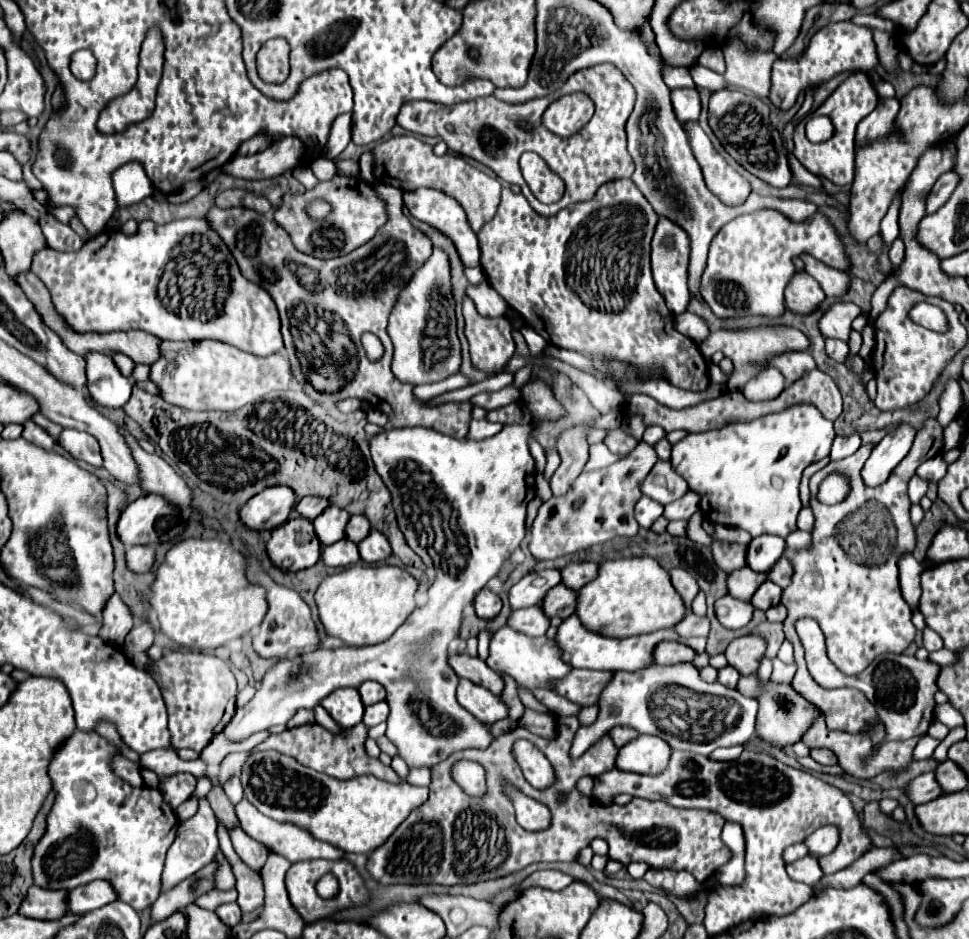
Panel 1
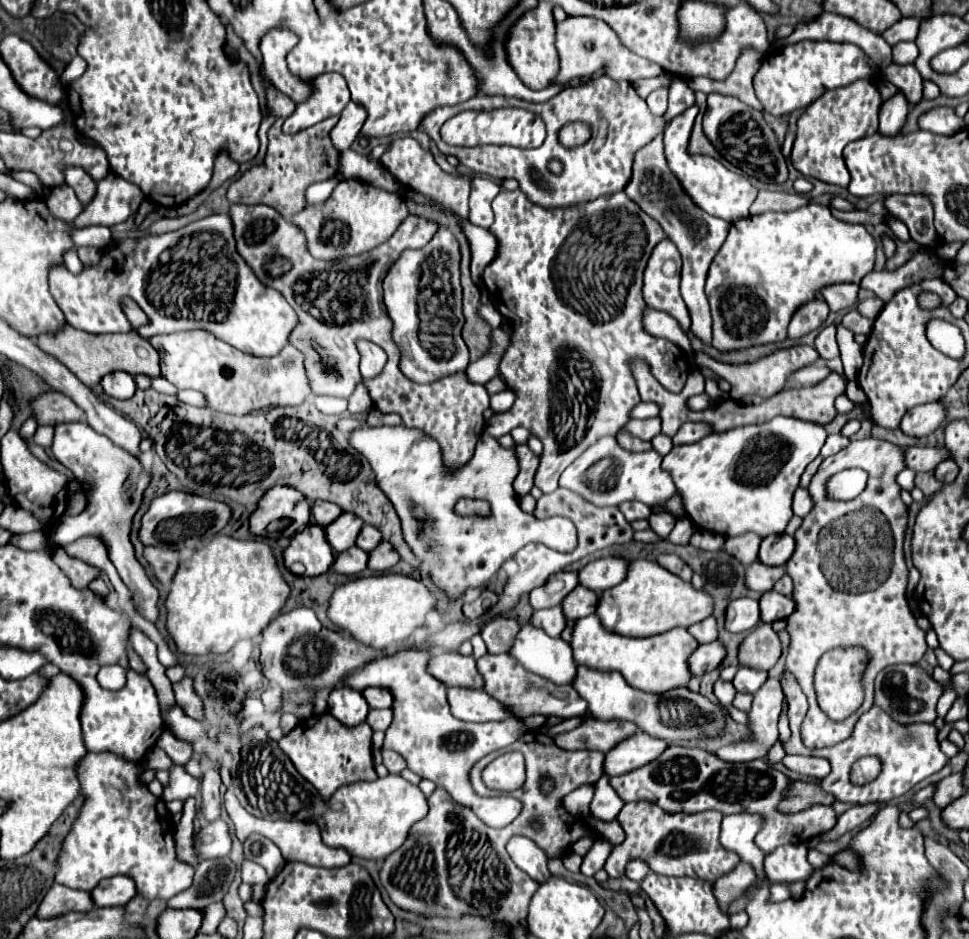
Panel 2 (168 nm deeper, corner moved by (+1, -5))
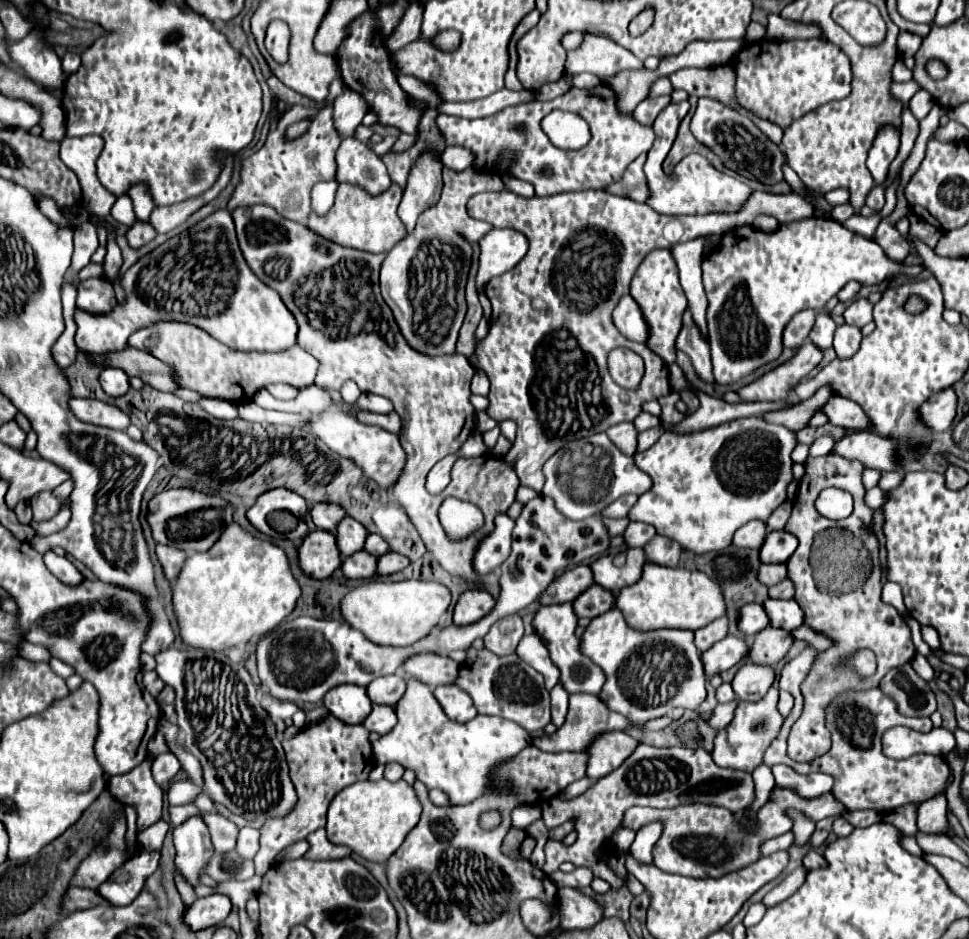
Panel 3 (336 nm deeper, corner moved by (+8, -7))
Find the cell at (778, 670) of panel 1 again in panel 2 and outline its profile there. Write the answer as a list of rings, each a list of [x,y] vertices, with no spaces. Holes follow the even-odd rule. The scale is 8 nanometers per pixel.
[[[769,677],[763,687],[753,695],[753,707],[749,711],[749,729],[753,737],[749,741],[721,747],[717,751],[717,757],[729,763],[743,763],[763,757],[769,747],[777,741],[777,721],[781,713],[781,701],[783,691],[779,679]]]

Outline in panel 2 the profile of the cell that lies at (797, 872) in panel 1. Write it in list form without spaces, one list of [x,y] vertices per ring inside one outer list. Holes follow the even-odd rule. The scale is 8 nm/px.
[[[775,883],[771,887],[771,899],[773,901],[785,901],[785,899],[789,899],[789,883]]]

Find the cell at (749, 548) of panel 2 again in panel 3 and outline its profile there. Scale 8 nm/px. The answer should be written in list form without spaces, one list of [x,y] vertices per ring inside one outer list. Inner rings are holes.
[[[752,519],[746,525],[742,525],[736,533],[734,533],[734,547],[750,547],[750,549],[758,549],[762,547],[764,539],[768,535],[768,527],[764,525],[764,521]]]

